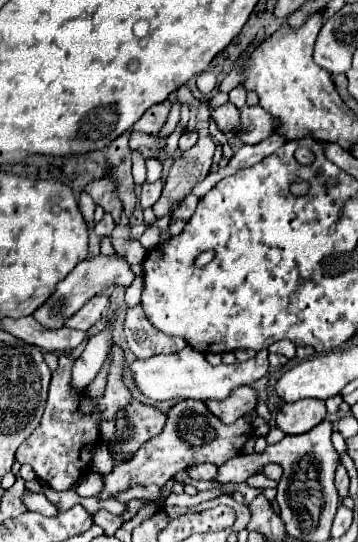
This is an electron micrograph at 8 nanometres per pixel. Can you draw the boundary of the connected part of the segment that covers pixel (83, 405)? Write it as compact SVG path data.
M118 346L112 348L112 358L114 360L112 360L108 382L106 382L106 394L96 404L96 402L88 400L84 394L80 394L80 396L72 394L70 370L72 370L74 360L68 354L60 354L60 366L52 374L50 392L48 392L42 422L34 430L34 434L24 444L20 444L20 448L16 450L18 462L30 464L32 470L36 472L36 476L54 490L68 490L86 472L86 468L88 468L88 464L92 460L92 450L96 448L96 440L98 440L98 434L100 434L98 420L100 418L114 420L116 412L132 402L130 392L122 384L124 354L122 354L122 350Z

